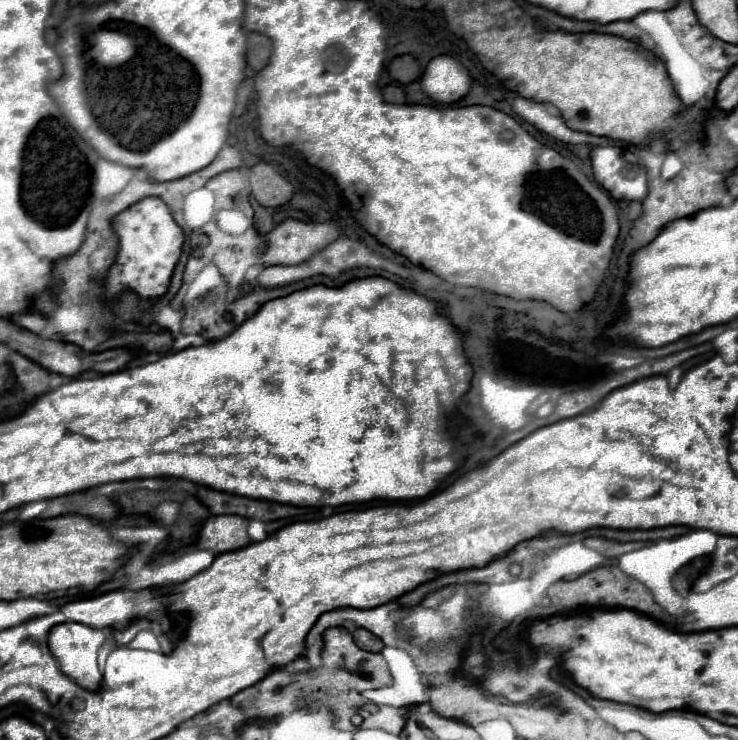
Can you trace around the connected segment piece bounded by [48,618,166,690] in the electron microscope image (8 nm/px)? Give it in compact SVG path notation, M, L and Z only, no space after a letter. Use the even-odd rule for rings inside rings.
M136 620L134 624L130 626L124 626L124 628L104 628L104 630L96 630L96 628L90 628L90 626L84 626L84 624L76 624L76 622L68 622L68 624L60 624L56 628L52 628L50 632L50 652L56 656L56 660L60 662L60 668L66 676L70 676L72 680L76 680L82 688L88 688L88 690L98 690L100 688L100 682L102 682L102 674L98 670L98 662L96 662L96 652L98 648L102 646L102 642L106 640L112 640L114 644L122 644L127 646L134 640L134 636L138 634L138 630L144 630L144 628L150 628L154 630L160 638L166 638L166 634L162 632L160 624L156 620Z

